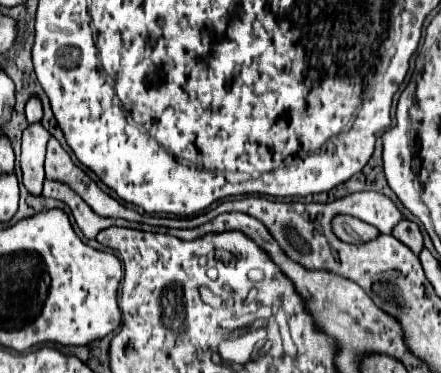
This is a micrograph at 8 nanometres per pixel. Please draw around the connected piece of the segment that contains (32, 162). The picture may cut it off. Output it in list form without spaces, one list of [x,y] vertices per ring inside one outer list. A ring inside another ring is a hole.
[[[29,124],[23,132],[21,142],[21,170],[23,170],[23,186],[33,192],[35,196],[41,194],[45,172],[43,172],[43,160],[45,160],[45,146],[49,140],[49,132],[43,128],[43,124]]]

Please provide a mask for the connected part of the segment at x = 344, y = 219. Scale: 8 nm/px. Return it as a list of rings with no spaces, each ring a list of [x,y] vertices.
[[[335,216],[331,228],[335,236],[339,236],[339,240],[349,242],[349,244],[361,244],[361,242],[367,242],[379,236],[379,230],[375,226],[365,224],[351,216]]]

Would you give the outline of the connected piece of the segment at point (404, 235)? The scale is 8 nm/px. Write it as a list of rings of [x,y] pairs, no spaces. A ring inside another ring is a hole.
[[[403,218],[403,220],[393,228],[391,234],[393,234],[397,240],[401,240],[403,244],[407,244],[415,254],[421,252],[421,248],[423,248],[423,236],[421,236],[419,226],[417,226],[415,222]]]

